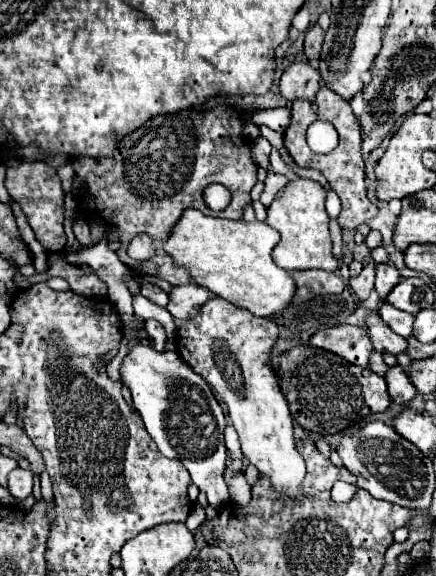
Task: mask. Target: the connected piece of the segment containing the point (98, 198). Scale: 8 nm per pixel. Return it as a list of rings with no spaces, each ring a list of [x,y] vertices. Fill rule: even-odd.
[[[218,105],[218,107],[210,107],[210,109],[186,109],[174,115],[158,115],[150,121],[146,121],[142,127],[138,127],[136,131],[132,131],[130,135],[126,135],[114,155],[110,157],[76,157],[72,161],[76,175],[84,181],[87,186],[87,194],[83,200],[83,205],[87,209],[96,209],[96,217],[100,221],[104,221],[106,225],[112,225],[118,235],[120,235],[120,249],[116,251],[118,259],[144,275],[152,275],[158,279],[164,279],[168,283],[176,285],[188,285],[194,283],[188,267],[180,267],[164,249],[164,241],[170,237],[174,225],[178,223],[180,215],[184,213],[184,209],[194,207],[200,209],[204,215],[218,215],[218,217],[226,217],[226,219],[242,219],[242,211],[246,205],[252,203],[250,199],[250,189],[256,183],[256,163],[252,159],[250,153],[250,145],[244,141],[242,137],[242,129],[244,129],[244,115],[230,105]],[[210,183],[222,183],[224,187],[230,189],[232,193],[232,201],[224,211],[210,211],[202,199],[202,191],[206,185]],[[138,233],[150,233],[156,239],[156,255],[152,259],[146,261],[134,261],[126,255],[126,245],[128,239],[132,239],[132,235]]]

